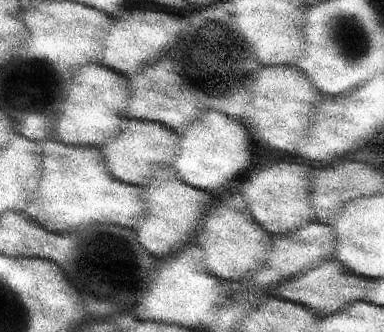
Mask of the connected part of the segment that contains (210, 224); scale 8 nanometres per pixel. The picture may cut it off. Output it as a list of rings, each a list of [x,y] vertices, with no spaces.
[[[238,193],[216,208],[203,230],[204,240],[202,239],[200,245],[204,249],[205,265],[210,274],[219,279],[245,284],[258,276],[268,263],[272,236],[276,236],[264,230],[264,227],[252,218],[246,200]]]

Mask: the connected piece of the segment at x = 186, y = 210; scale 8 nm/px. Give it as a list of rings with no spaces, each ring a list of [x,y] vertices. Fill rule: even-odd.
[[[156,165],[152,170],[152,180],[148,180],[145,192],[147,197],[147,225],[142,225],[140,230],[140,244],[144,244],[144,250],[156,256],[166,256],[182,246],[186,242],[188,234],[196,228],[202,212],[212,202],[212,194],[206,190],[192,188],[184,184],[178,174],[174,172],[174,166]]]

